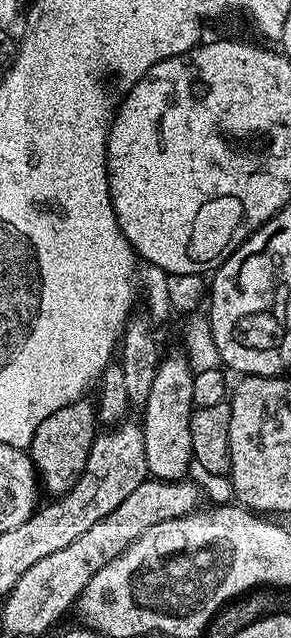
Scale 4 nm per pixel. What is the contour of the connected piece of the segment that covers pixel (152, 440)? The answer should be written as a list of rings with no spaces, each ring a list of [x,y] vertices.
[[[165,356],[154,375],[150,397],[142,407],[144,446],[149,474],[157,481],[183,481],[189,476],[188,465],[193,464],[190,443],[192,417],[192,379],[194,372],[185,356]]]

